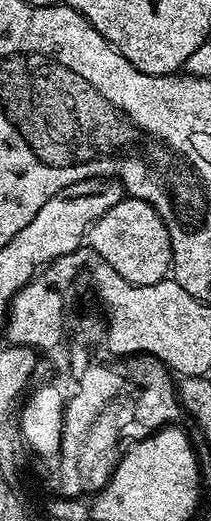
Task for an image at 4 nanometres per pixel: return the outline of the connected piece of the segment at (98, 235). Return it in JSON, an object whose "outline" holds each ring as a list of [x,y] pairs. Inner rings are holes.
{"outline":[[[126,196],[111,211],[107,211],[92,225],[87,234],[87,245],[105,260],[123,279],[132,285],[150,285],[166,280],[173,268],[171,239],[163,219],[143,199]]]}

